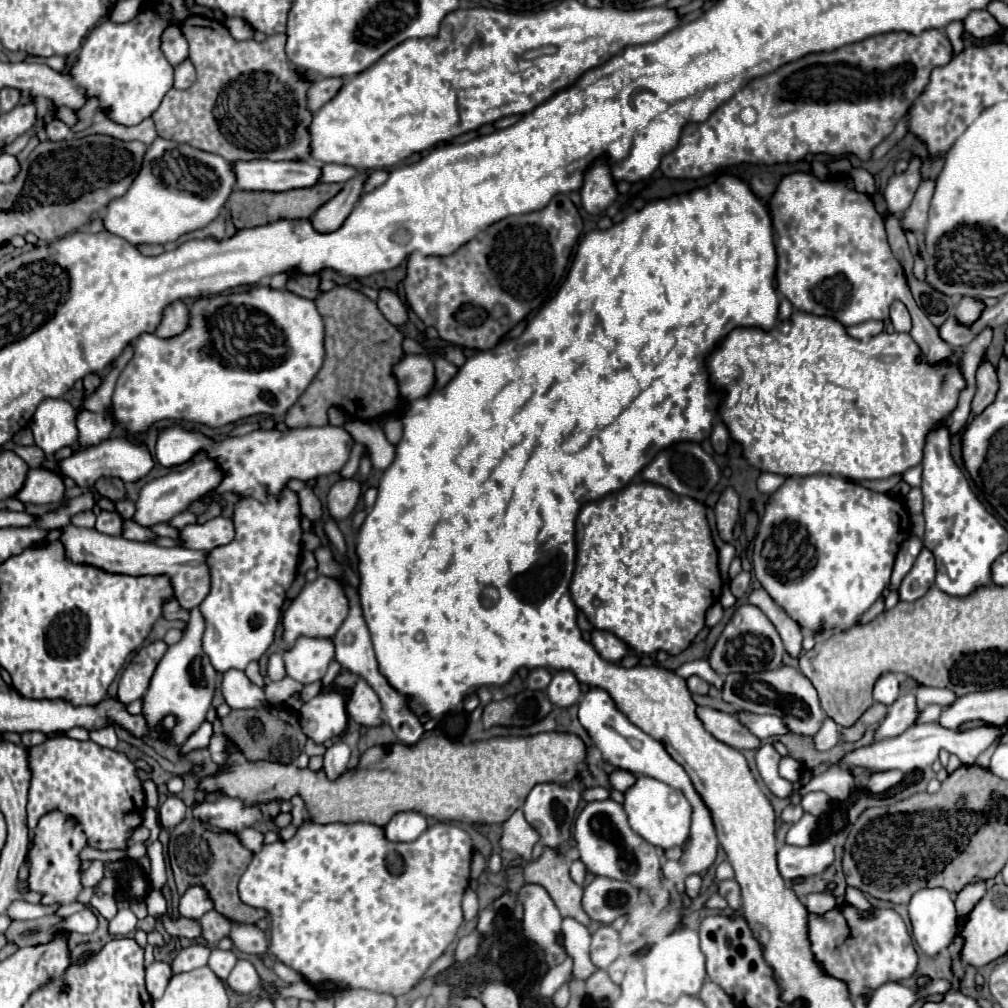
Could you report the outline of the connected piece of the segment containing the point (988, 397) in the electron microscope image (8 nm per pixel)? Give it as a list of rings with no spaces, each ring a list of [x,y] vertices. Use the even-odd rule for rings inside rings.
[[[982,360],[976,370],[976,394],[972,400],[972,412],[980,414],[994,400],[996,390],[998,390],[996,370],[988,360]]]

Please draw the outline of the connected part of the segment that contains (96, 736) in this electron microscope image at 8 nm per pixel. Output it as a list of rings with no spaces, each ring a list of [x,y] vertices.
[[[112,726],[90,732],[90,738],[92,738],[92,742],[102,744],[102,746],[106,746],[106,748],[110,748],[110,750],[114,750],[116,744],[118,744],[118,738],[116,738],[116,732],[114,732]]]

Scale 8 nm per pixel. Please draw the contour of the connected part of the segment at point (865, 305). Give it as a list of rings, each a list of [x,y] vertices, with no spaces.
[[[792,172],[784,176],[772,194],[770,202],[770,216],[776,230],[776,252],[778,252],[778,290],[792,302],[796,310],[814,314],[814,316],[830,316],[836,318],[844,326],[854,326],[866,320],[881,320],[880,313],[887,314],[889,301],[902,300],[912,316],[912,332],[910,336],[922,348],[926,362],[936,366],[942,362],[956,362],[954,348],[940,340],[938,330],[930,324],[928,316],[914,304],[910,296],[910,288],[904,276],[900,262],[894,258],[888,236],[884,230],[884,220],[876,212],[874,202],[868,194],[856,190],[852,178],[842,180],[820,180],[810,172]]]

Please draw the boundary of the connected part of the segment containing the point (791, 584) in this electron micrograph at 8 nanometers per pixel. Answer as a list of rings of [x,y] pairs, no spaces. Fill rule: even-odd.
[[[830,474],[806,478],[792,476],[786,478],[766,502],[766,510],[754,538],[752,566],[758,582],[770,598],[804,630],[808,628],[814,636],[830,630],[848,630],[856,624],[856,618],[882,596],[890,582],[898,546],[908,538],[908,534],[910,514],[904,504],[890,494],[874,492]]]

